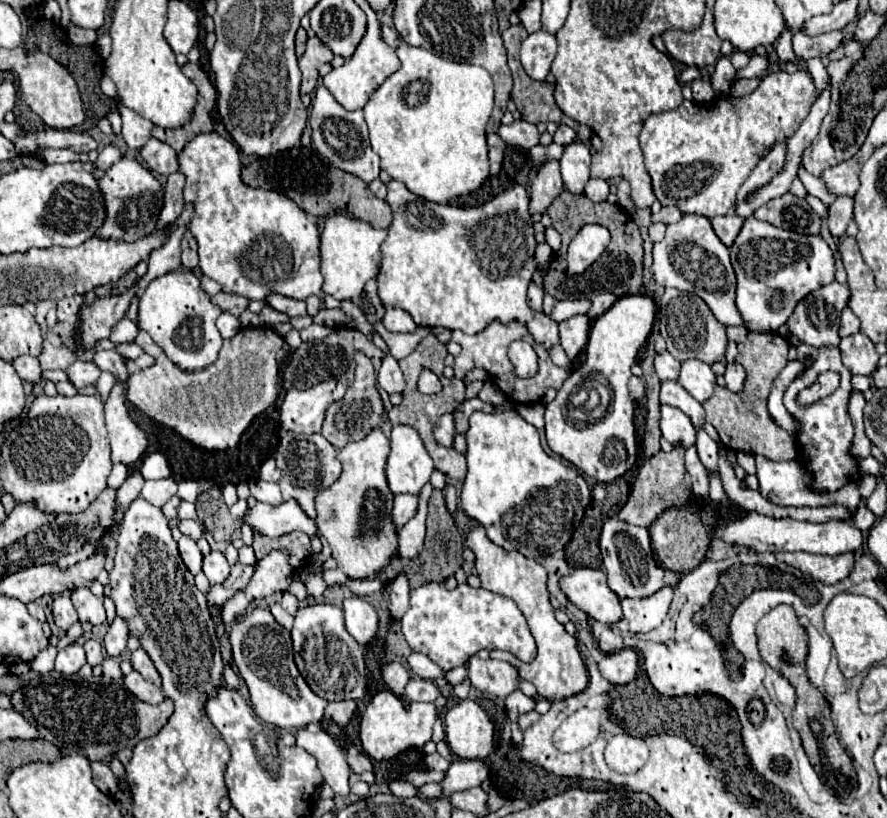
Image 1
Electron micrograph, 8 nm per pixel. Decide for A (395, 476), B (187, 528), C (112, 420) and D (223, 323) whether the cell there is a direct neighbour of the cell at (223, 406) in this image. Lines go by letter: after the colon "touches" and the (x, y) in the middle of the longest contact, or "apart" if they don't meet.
A: apart
B: apart
C: touches (126, 394)
D: touches (235, 335)

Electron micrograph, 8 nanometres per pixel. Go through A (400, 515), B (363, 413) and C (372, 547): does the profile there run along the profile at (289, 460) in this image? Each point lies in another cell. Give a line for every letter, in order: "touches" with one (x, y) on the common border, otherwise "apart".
A: apart
B: touches (328, 441)
C: touches (329, 485)

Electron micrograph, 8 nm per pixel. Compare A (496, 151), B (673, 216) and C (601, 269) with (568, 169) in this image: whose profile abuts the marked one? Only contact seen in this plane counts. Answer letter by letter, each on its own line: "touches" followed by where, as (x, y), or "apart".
A: apart
B: apart
C: touches (572, 192)

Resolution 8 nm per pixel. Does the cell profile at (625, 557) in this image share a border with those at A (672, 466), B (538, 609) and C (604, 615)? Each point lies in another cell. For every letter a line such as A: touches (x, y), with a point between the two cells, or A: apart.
A: touches (631, 523)
B: apart
C: touches (609, 586)

